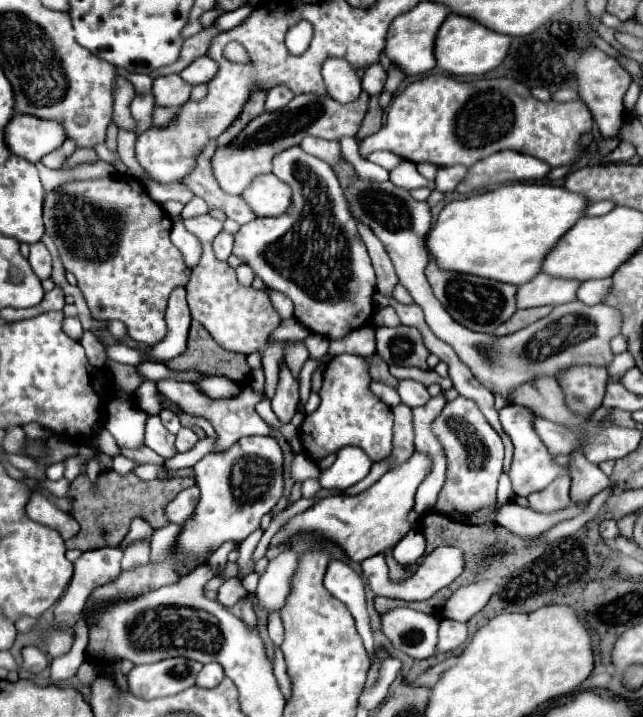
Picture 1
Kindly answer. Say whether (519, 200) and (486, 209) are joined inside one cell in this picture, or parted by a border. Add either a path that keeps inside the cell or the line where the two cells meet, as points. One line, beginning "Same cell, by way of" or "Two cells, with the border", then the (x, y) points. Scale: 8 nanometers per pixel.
Same cell, by way of (505, 209)

